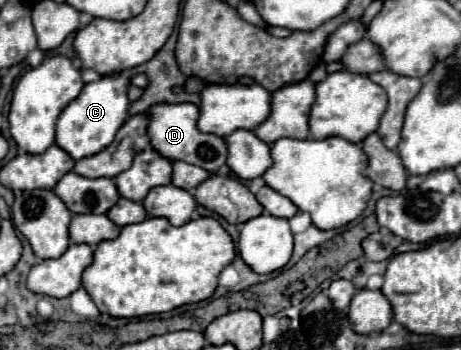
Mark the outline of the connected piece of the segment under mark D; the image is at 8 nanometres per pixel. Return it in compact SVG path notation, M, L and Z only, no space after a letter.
M154 104L148 112L148 138L152 148L168 158L168 160L182 160L200 168L206 168L208 172L216 172L226 162L226 142L220 136L204 134L196 128L198 120L198 106L196 104Z

